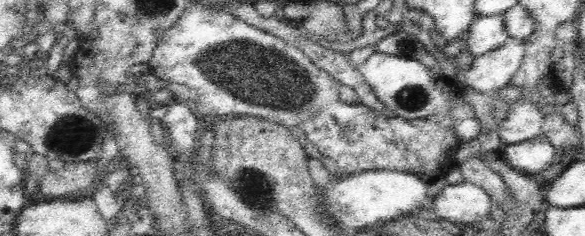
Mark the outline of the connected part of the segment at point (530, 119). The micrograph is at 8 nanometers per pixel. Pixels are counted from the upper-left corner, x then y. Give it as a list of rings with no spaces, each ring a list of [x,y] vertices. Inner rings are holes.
[[[512,103],[507,107],[506,118],[496,125],[500,139],[515,144],[540,135],[545,117],[540,110],[534,103]]]

